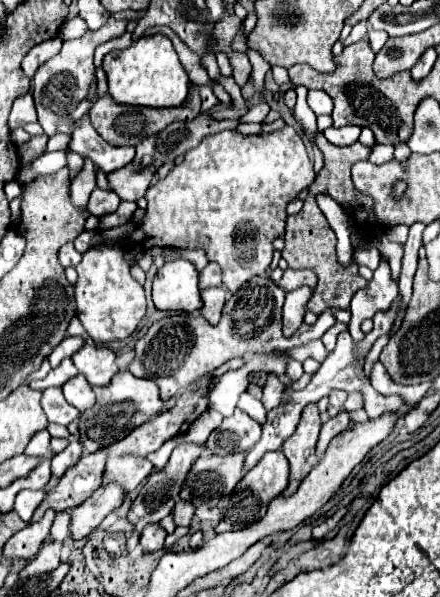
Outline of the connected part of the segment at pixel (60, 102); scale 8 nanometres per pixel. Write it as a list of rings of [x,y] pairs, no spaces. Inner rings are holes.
[[[109,16],[109,20],[99,30],[87,30],[77,40],[65,40],[61,52],[37,68],[33,76],[33,100],[35,100],[37,114],[39,114],[39,124],[43,126],[47,136],[55,132],[57,120],[71,114],[77,108],[77,104],[89,94],[89,88],[95,80],[95,64],[93,64],[95,48],[111,38],[121,36],[127,30],[127,24],[129,24],[127,18],[117,20],[115,16]]]

